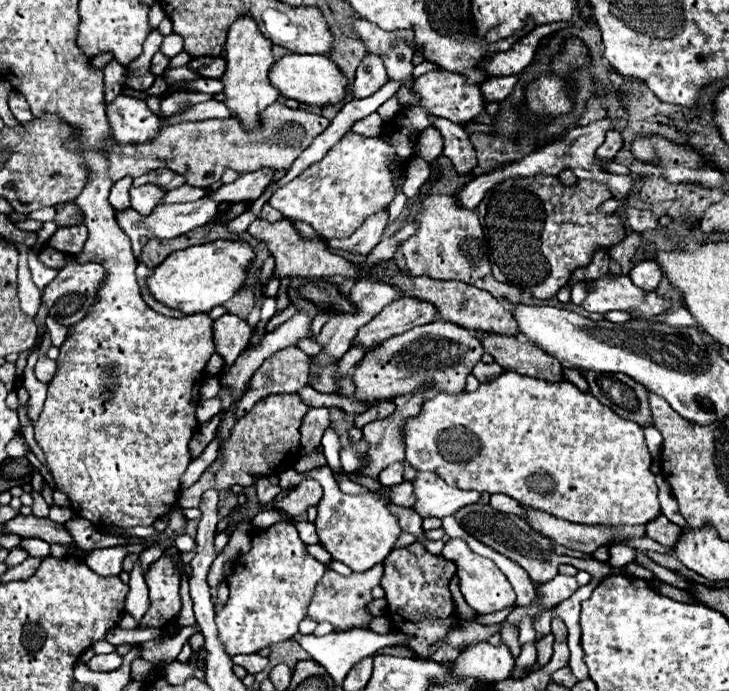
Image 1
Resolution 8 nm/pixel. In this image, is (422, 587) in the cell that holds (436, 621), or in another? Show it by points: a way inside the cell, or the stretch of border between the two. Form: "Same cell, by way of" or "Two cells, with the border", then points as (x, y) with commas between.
Same cell, by way of (430, 605)

